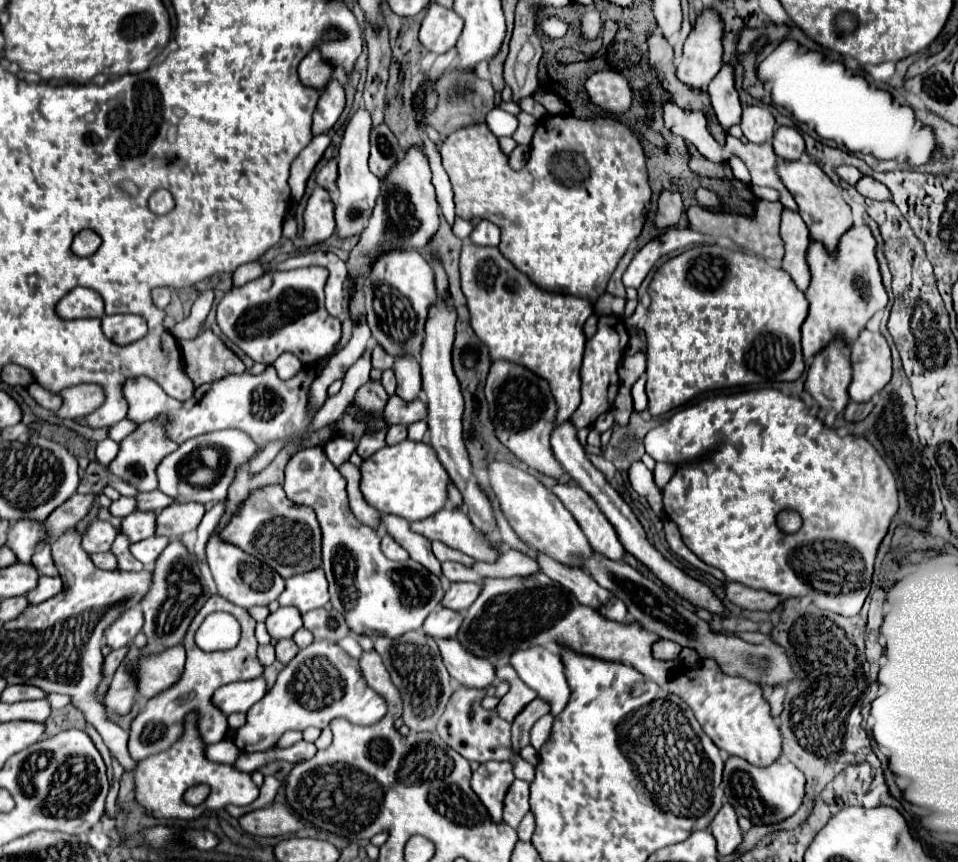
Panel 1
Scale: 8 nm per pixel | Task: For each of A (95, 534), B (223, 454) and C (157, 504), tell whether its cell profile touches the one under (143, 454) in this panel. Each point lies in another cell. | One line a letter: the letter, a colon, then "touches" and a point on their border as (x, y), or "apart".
A: apart
B: touches (159, 464)
C: touches (147, 491)

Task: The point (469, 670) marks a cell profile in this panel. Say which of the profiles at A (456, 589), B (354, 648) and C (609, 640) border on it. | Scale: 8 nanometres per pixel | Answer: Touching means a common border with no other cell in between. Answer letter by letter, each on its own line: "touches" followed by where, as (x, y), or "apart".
A: apart
B: apart
C: touches (472, 653)

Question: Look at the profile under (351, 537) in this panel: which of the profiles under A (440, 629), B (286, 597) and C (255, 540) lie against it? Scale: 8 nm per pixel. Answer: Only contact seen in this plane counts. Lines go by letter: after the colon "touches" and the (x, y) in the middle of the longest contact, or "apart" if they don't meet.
A: touches (427, 616)
B: touches (327, 583)
C: touches (315, 515)

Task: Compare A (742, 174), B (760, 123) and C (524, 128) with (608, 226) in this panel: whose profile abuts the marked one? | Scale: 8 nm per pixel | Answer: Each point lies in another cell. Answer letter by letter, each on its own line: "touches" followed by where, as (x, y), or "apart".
A: apart
B: apart
C: touches (533, 132)

